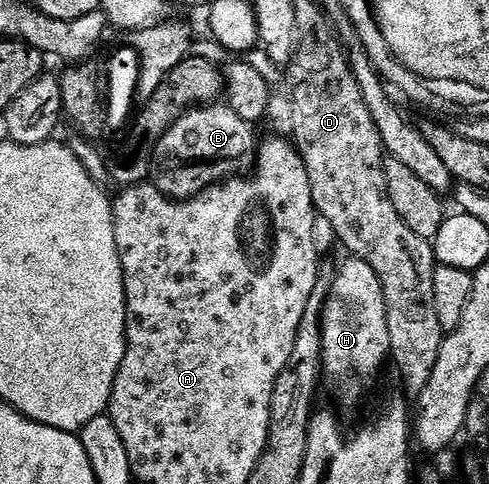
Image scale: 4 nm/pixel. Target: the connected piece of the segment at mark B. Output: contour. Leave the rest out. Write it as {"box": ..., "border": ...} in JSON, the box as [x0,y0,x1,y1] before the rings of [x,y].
{"box":[150,103,259,201],"border":[[[225,103],[199,105],[189,109],[156,143],[150,172],[152,184],[165,197],[186,201],[205,189],[221,185],[223,181],[253,170],[258,163],[259,138],[254,138],[255,126],[240,119]]]}

